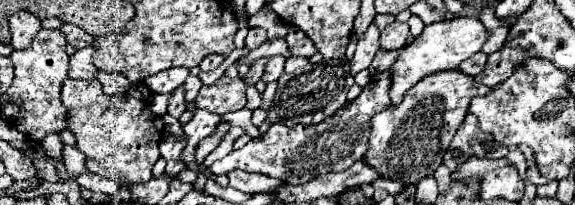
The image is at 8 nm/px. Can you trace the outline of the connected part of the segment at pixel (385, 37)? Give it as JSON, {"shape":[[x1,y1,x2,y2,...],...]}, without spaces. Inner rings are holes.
{"shape":[[393,22,385,30,381,30,381,48,397,50,405,46,409,38,409,24,407,22]]}

